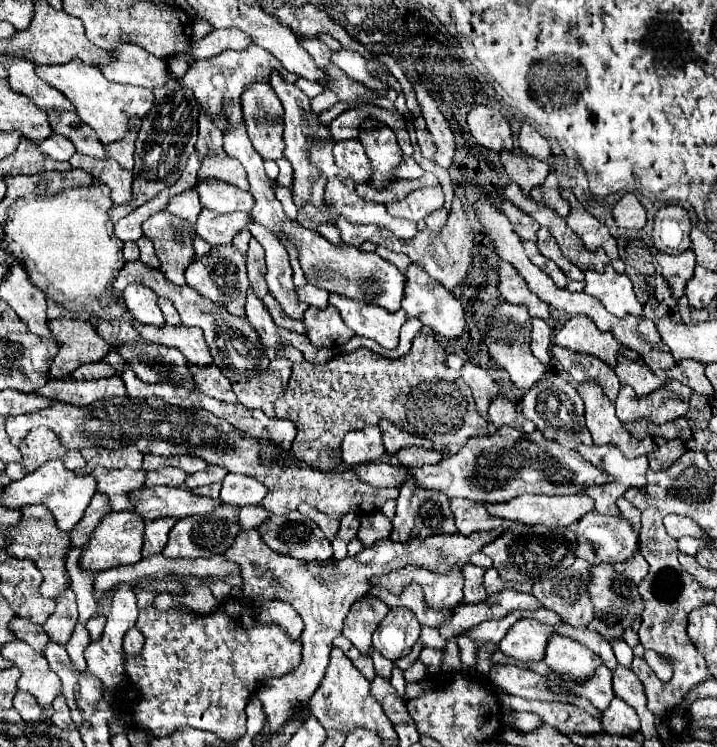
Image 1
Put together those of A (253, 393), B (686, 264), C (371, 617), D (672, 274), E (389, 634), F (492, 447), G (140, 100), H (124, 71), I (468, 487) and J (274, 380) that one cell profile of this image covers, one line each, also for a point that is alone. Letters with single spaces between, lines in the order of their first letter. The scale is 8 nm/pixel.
A J
B D
C
E
F I
G
H

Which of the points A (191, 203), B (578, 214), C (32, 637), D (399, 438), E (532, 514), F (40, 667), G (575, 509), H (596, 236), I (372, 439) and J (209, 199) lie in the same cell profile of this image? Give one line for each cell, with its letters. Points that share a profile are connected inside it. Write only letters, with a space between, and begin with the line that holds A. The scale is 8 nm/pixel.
A
B H
C
D
E G
F
I
J

